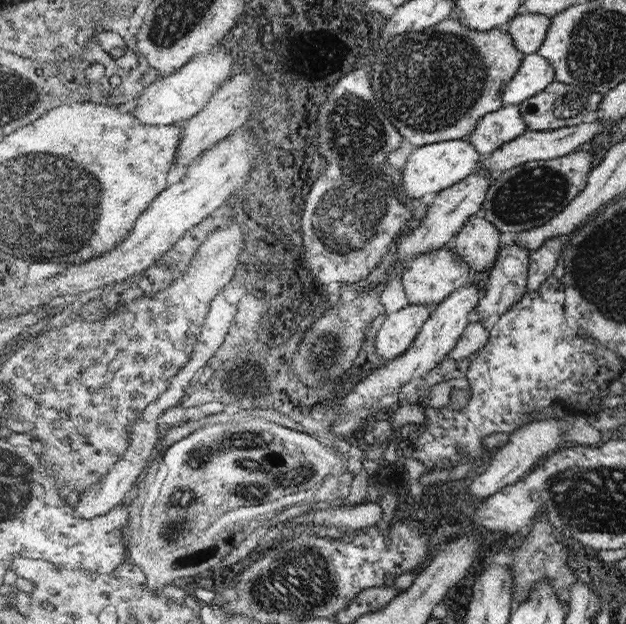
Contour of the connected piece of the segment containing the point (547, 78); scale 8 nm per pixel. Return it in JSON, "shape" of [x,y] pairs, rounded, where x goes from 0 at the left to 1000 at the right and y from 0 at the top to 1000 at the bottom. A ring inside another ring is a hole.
{"shape":[[[858,85],[839,88],[826,122],[802,147],[805,168],[829,168],[845,155],[871,147],[887,128],[888,114],[879,104],[879,98],[872,98],[872,91],[863,91]]]}

